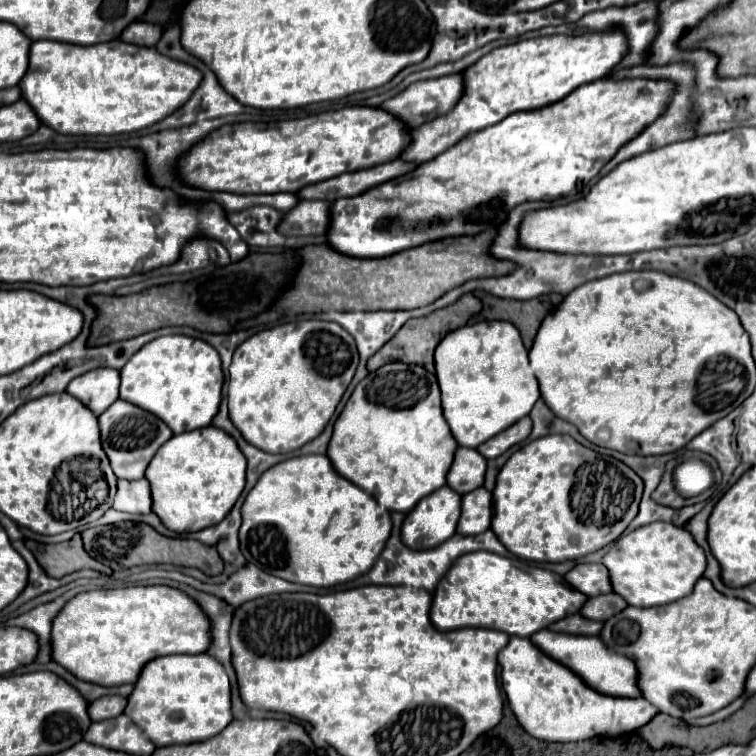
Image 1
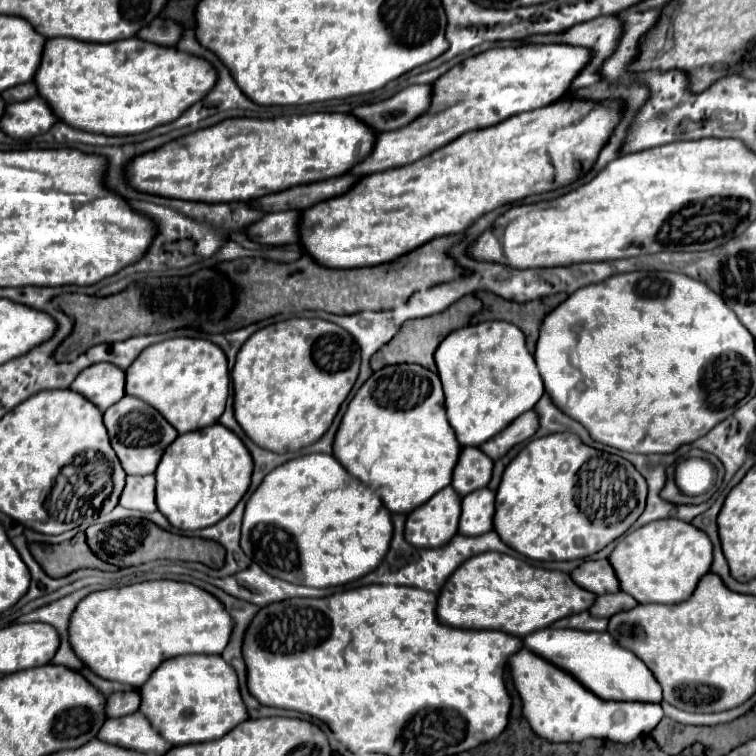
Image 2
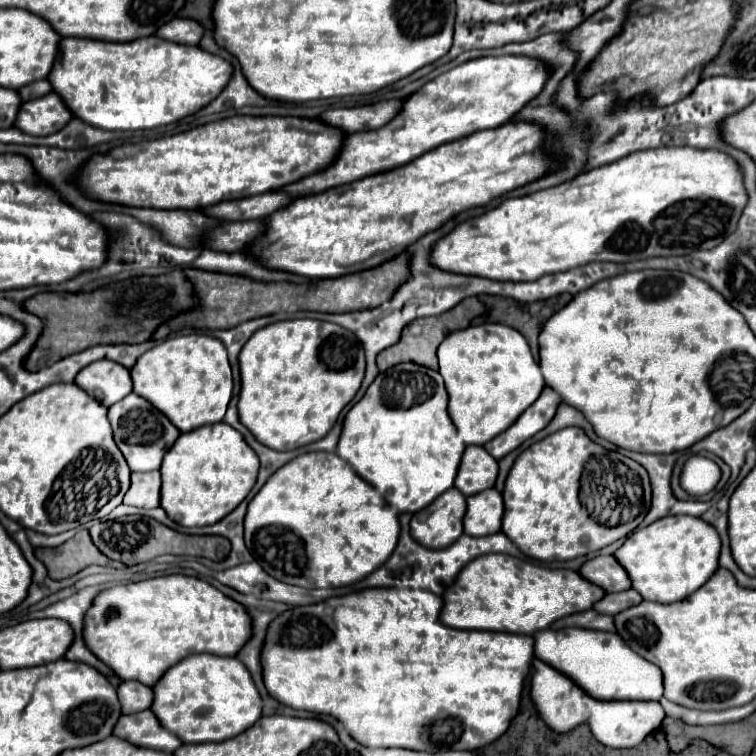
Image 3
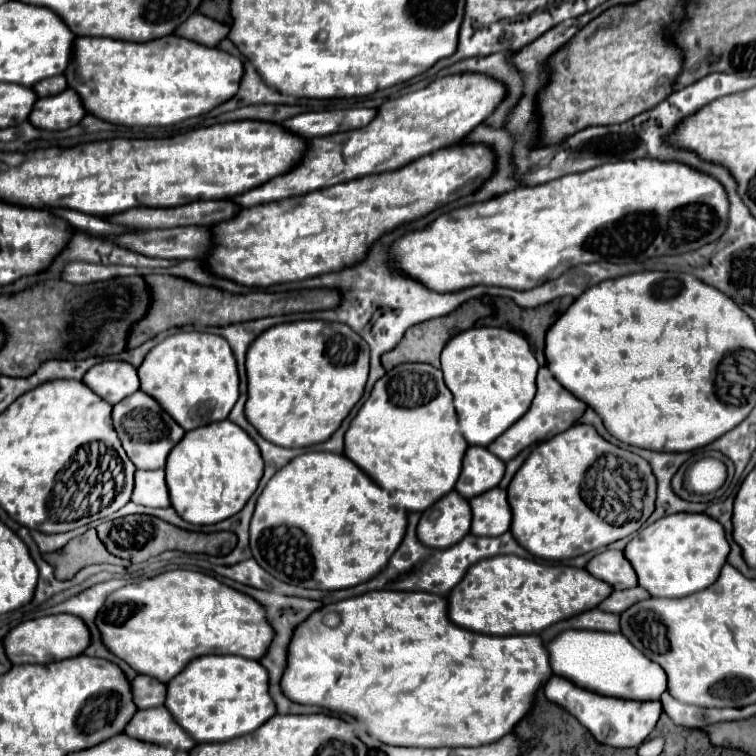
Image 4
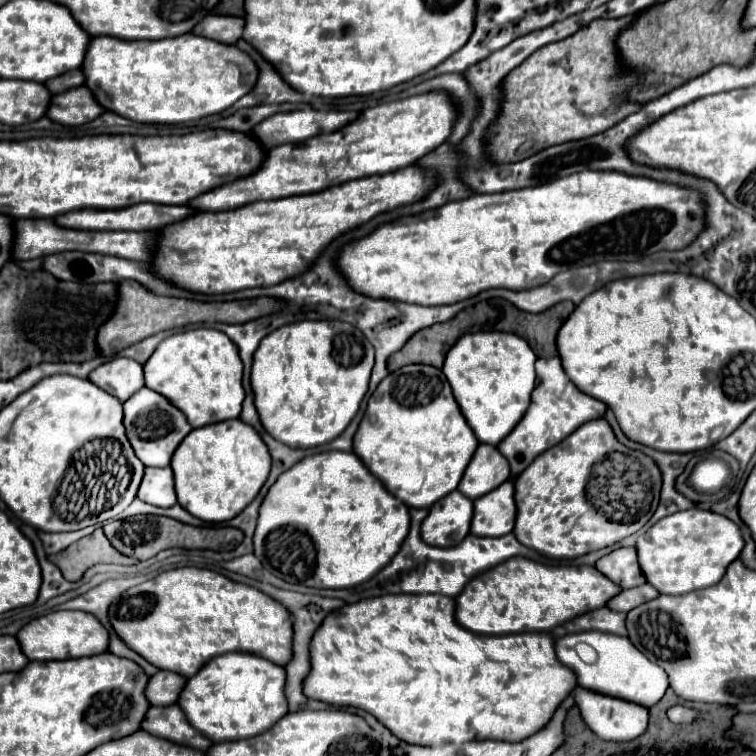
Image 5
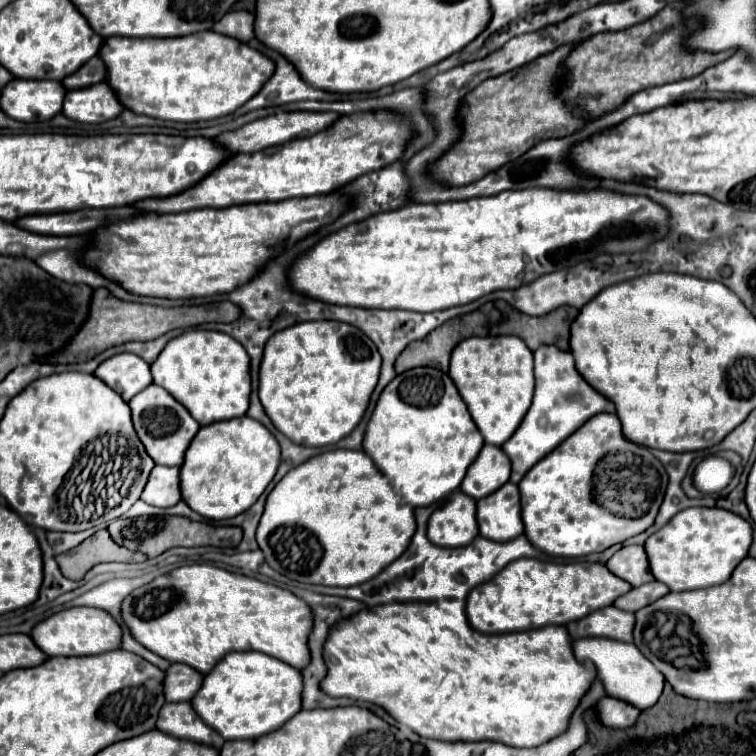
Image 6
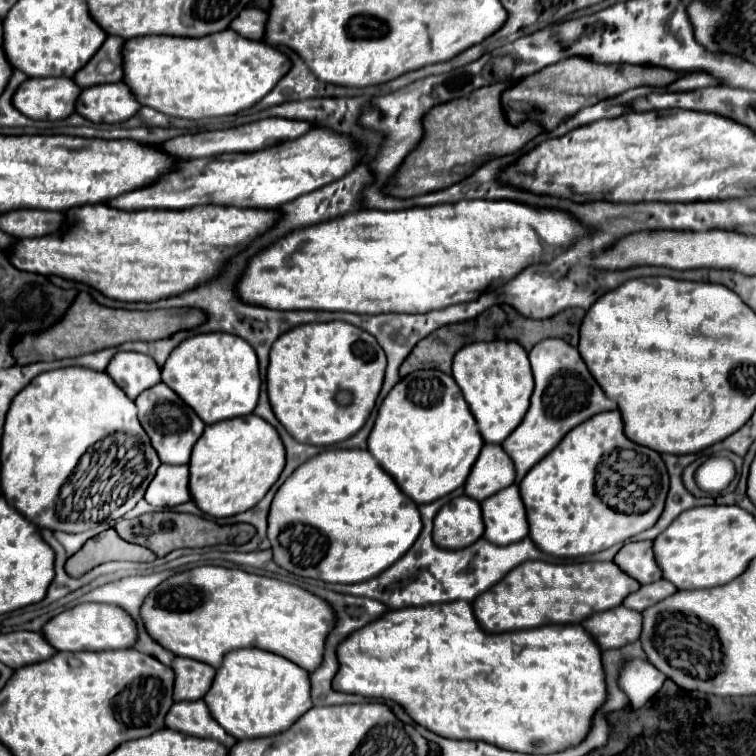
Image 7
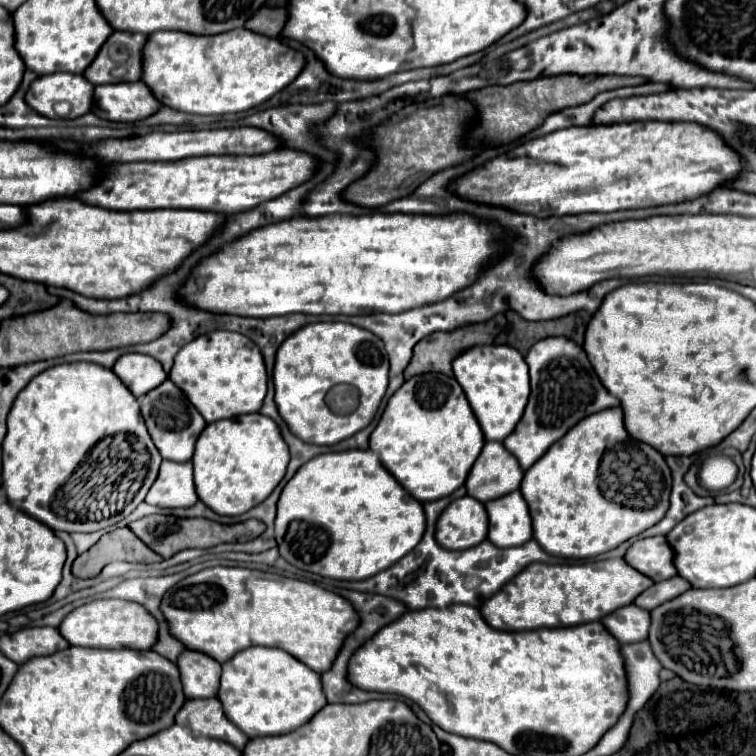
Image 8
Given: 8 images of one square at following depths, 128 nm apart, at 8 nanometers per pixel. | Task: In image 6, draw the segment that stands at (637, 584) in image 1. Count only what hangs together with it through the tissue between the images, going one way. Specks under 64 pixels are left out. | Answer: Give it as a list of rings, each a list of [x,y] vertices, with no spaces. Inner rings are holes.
[[[686,508],[678,512],[662,530],[658,530],[658,534],[652,534],[646,540],[646,554],[654,578],[666,584],[672,592],[682,592],[682,590],[710,588],[726,582],[732,576],[734,568],[748,556],[750,546],[752,546],[752,526],[742,516],[722,508]]]

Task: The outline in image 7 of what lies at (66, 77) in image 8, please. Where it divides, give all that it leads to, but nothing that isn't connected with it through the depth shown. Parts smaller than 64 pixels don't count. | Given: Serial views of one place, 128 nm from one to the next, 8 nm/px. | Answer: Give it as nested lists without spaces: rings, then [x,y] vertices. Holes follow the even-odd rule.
[[[28,78],[14,94],[14,106],[32,120],[62,120],[74,114],[74,102],[82,88],[72,78]]]

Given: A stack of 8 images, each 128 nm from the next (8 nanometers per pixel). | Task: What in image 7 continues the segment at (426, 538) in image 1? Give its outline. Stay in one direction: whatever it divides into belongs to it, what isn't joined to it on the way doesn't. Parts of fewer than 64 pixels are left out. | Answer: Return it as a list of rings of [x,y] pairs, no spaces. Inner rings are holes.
[[[470,496],[450,500],[434,518],[434,542],[440,548],[466,548],[484,534],[480,504]]]

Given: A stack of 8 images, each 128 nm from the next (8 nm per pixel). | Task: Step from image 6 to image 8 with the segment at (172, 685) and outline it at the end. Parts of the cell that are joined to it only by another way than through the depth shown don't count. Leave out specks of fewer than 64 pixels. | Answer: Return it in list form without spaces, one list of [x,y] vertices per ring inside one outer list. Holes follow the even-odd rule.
[[[184,650],[178,658],[186,698],[212,698],[218,694],[222,666],[198,650]]]

